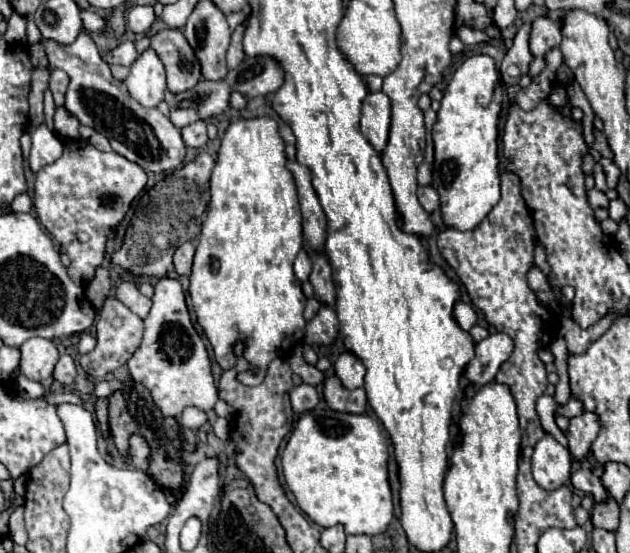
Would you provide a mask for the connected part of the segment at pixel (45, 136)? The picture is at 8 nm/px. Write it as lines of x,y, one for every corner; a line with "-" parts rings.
44,124
42,126
30,126
28,134
32,138
32,150
30,150
28,162
30,162
32,172
36,174
40,168
56,162
62,156
64,144

